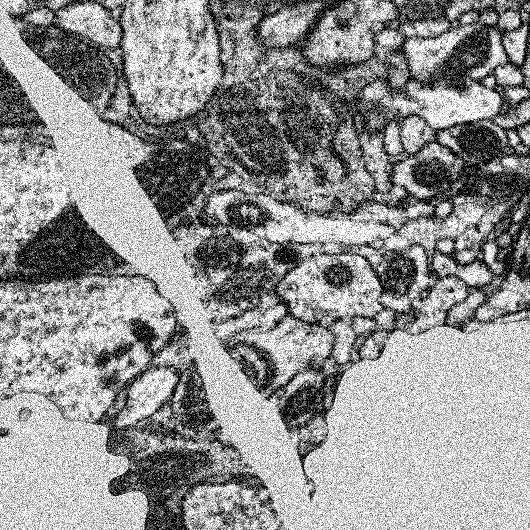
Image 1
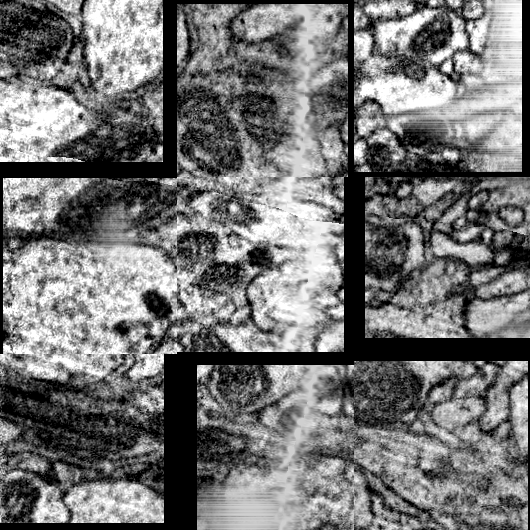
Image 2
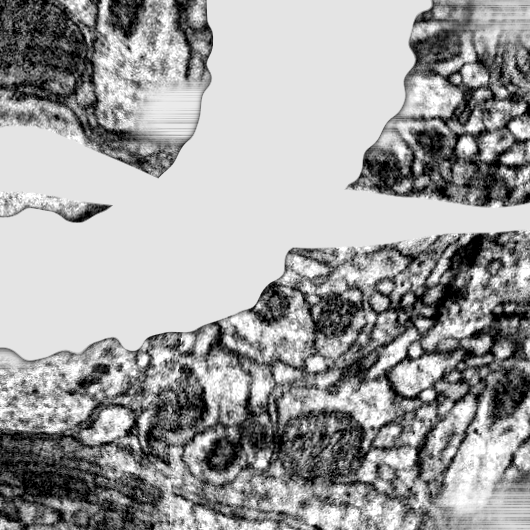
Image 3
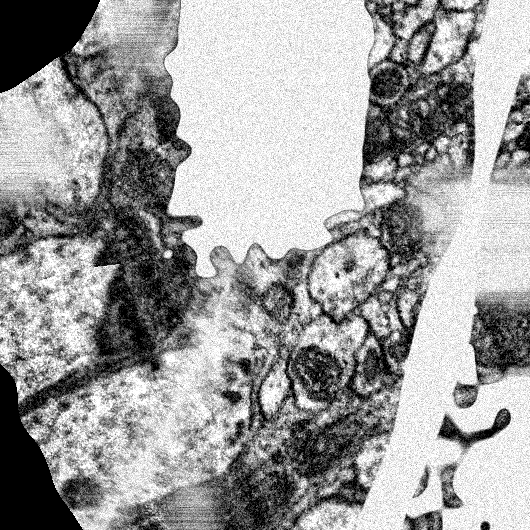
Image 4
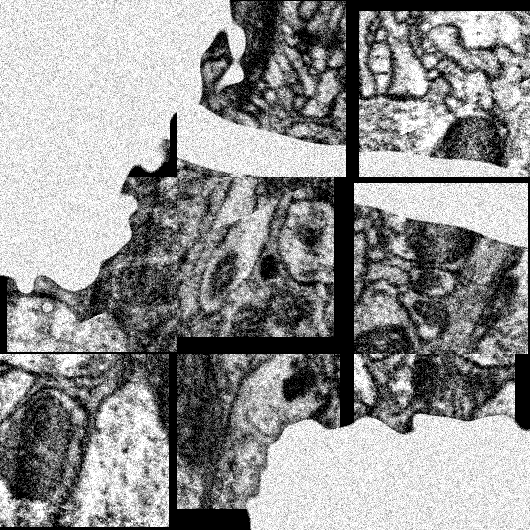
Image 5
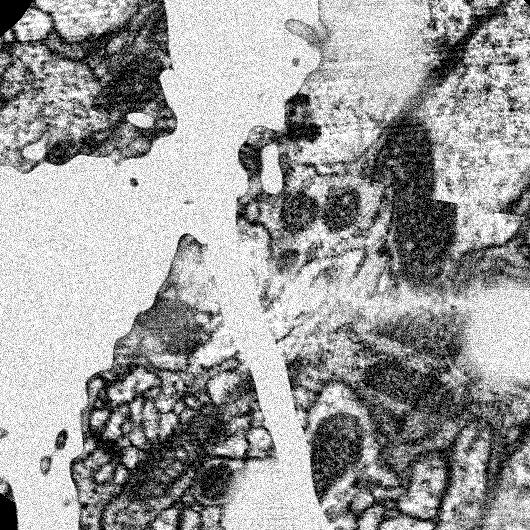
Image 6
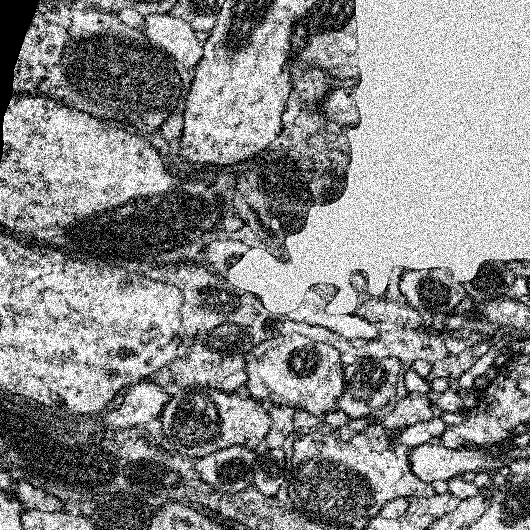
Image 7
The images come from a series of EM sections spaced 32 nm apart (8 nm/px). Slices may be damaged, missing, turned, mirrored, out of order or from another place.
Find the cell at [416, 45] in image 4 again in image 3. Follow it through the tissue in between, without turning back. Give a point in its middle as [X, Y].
[490, 146]

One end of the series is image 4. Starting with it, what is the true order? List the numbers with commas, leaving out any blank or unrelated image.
4, 6, 5, 2, 1, 7, 3

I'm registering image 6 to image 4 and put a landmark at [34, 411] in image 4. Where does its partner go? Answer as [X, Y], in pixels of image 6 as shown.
[448, 49]

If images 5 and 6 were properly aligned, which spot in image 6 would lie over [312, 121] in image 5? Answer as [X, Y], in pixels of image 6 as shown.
[155, 365]

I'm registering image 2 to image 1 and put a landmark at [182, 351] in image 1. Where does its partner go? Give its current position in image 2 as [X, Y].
[182, 327]

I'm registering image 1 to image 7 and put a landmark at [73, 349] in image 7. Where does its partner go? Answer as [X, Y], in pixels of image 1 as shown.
[61, 368]

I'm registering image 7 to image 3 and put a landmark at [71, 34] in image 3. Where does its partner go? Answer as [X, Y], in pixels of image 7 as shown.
[168, 76]

